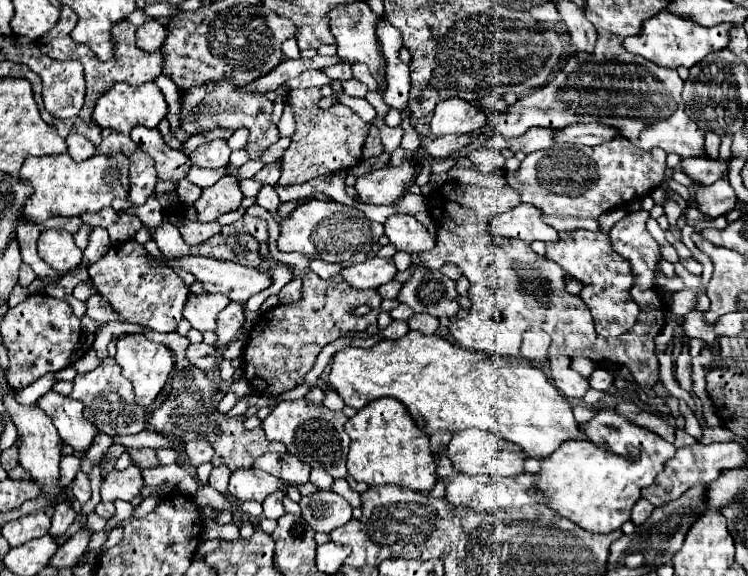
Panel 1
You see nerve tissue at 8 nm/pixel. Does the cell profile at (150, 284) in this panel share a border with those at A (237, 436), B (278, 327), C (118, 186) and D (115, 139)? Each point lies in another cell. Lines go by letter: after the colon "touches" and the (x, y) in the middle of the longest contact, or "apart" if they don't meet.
A: touches (157, 330)
B: apart
C: apart
D: apart

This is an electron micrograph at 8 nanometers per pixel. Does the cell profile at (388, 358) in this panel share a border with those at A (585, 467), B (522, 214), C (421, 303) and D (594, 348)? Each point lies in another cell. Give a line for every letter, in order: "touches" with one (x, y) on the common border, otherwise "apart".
A: touches (566, 440)
B: apart
C: apart
D: touches (481, 351)

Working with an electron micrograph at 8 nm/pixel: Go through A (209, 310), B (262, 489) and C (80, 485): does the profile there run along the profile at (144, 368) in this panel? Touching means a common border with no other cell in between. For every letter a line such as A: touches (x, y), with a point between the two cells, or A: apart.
A: apart
B: apart
C: apart

